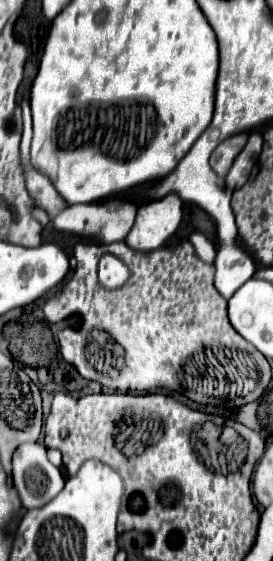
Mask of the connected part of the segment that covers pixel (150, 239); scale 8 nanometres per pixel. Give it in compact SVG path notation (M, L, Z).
M175 194L145 204L137 210L135 224L127 234L125 242L133 250L141 252L151 252L155 248L161 248L169 240L169 236L177 230L181 216L183 216L181 200Z

